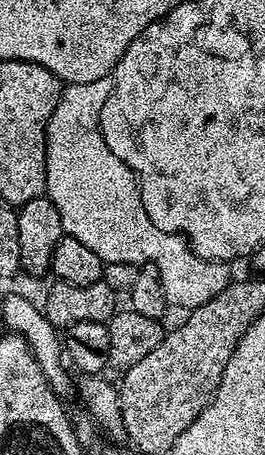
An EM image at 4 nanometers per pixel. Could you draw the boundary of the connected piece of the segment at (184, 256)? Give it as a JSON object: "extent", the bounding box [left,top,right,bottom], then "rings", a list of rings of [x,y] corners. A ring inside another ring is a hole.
{"extent":[46,76,234,310],"rings":[[[111,76],[98,78],[98,82],[85,84],[69,84],[63,89],[58,98],[58,106],[54,106],[54,114],[48,119],[46,133],[46,194],[54,206],[58,206],[58,215],[62,217],[64,235],[78,238],[89,250],[94,250],[105,265],[110,263],[132,263],[139,266],[151,266],[162,282],[162,290],[166,294],[166,302],[173,309],[184,308],[191,310],[210,302],[226,286],[232,283],[234,273],[229,265],[214,260],[203,260],[193,250],[183,236],[174,232],[158,230],[154,222],[146,214],[142,206],[140,188],[136,184],[136,175],[130,171],[106,146],[106,138],[102,138],[100,115],[102,106],[106,106],[106,98],[114,90]]]}

